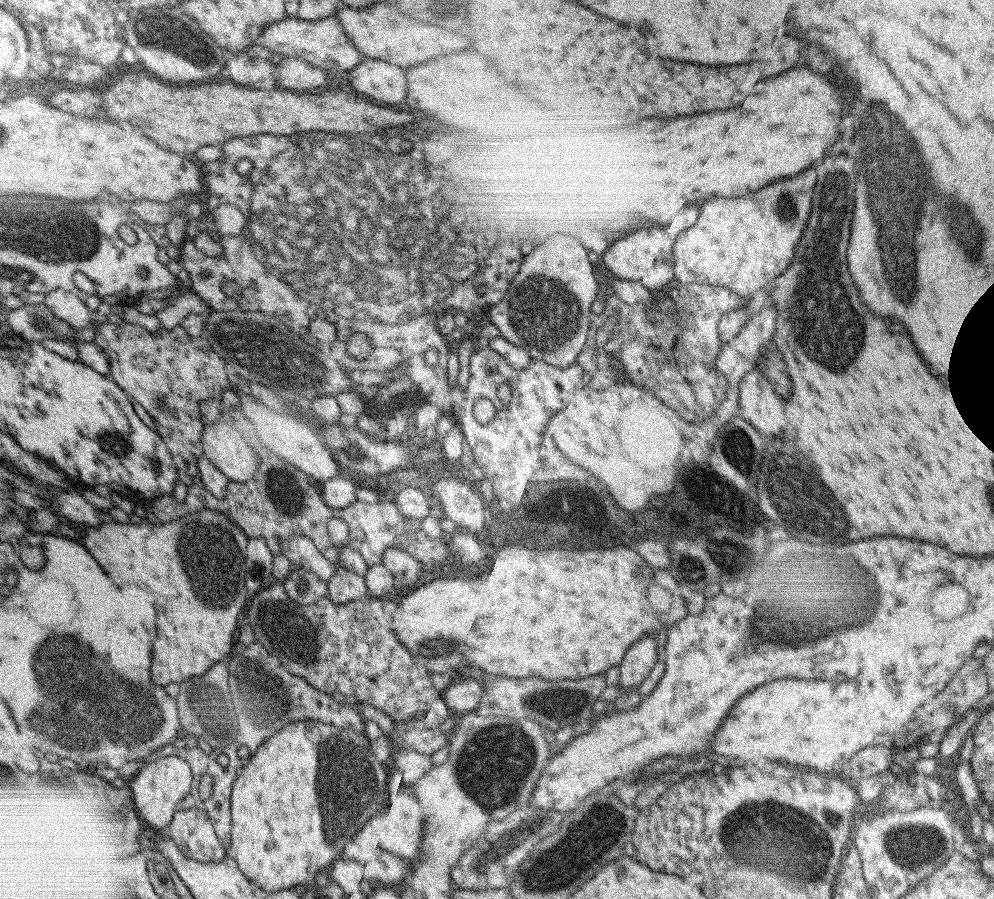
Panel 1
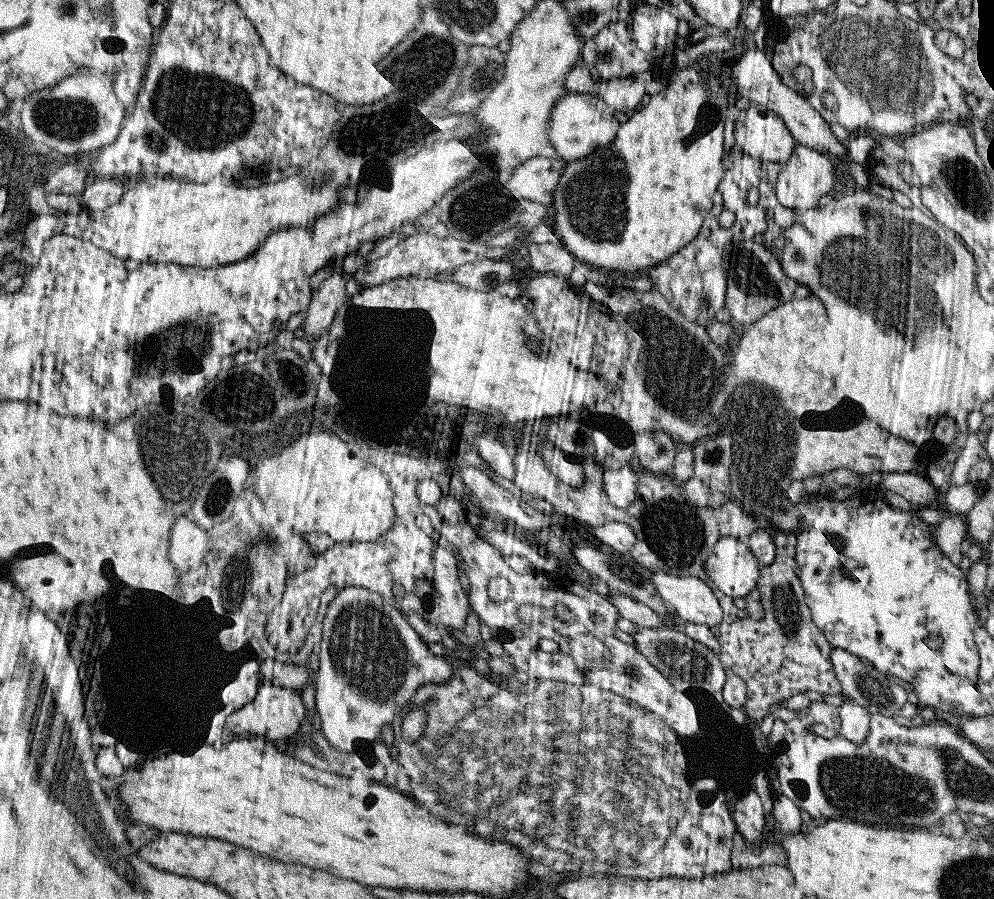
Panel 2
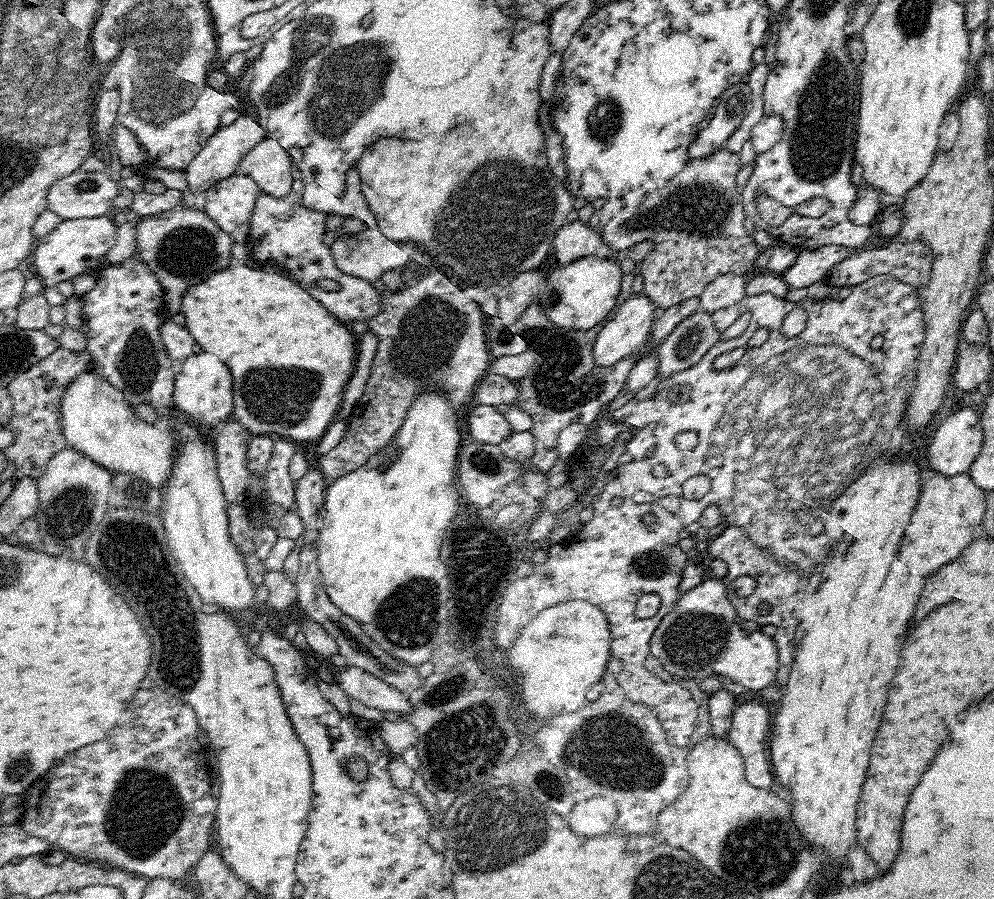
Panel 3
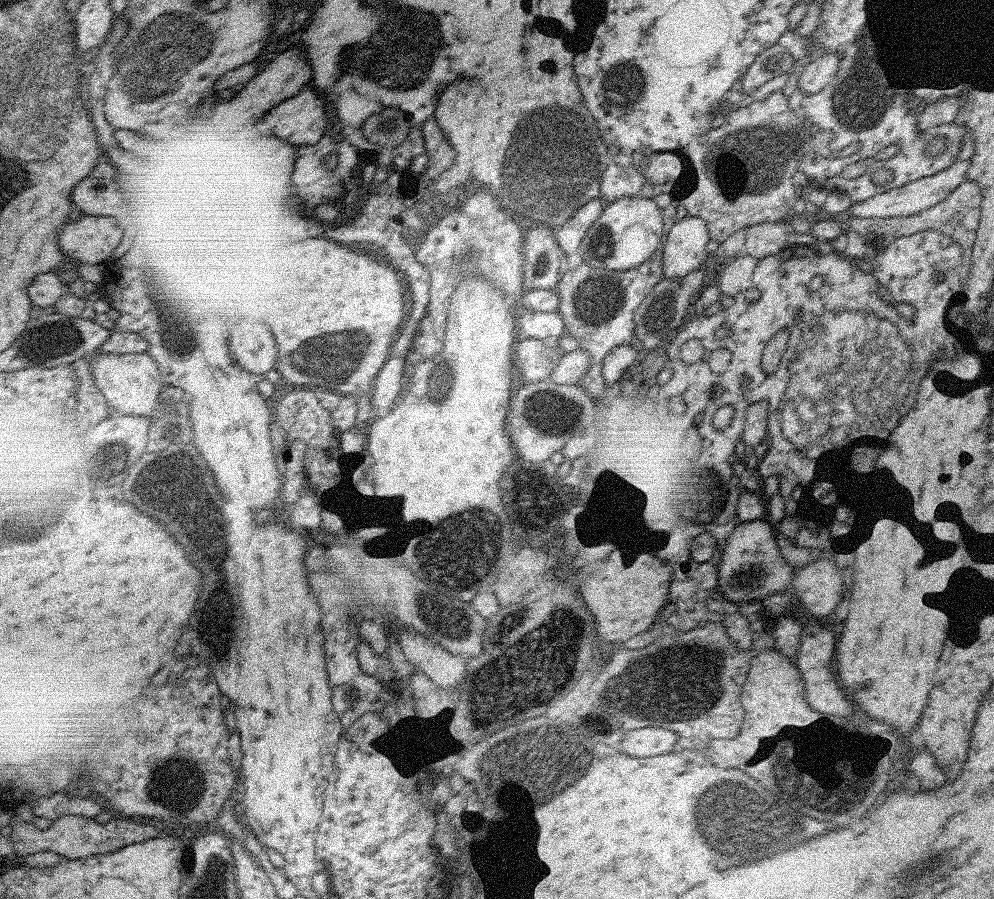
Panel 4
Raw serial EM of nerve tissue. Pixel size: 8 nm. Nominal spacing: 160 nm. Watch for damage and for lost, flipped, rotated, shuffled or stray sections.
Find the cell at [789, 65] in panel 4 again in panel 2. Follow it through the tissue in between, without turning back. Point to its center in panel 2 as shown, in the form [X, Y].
[879, 696]

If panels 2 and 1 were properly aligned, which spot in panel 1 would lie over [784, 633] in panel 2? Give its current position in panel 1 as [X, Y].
[153, 373]

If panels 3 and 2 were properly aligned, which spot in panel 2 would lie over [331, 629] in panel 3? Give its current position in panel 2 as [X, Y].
[373, 296]

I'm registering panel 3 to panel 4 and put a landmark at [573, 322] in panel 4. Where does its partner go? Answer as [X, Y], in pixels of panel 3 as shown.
[543, 397]

